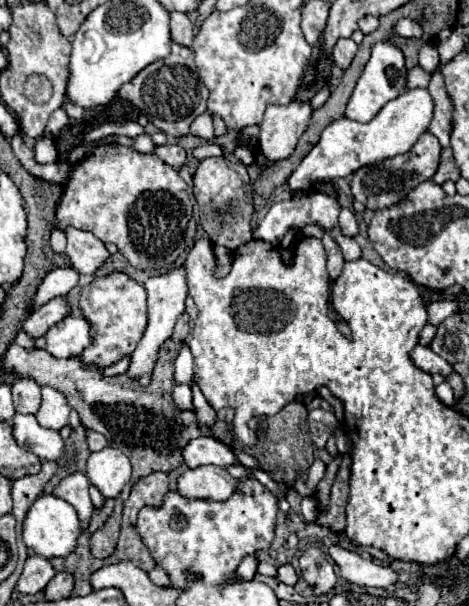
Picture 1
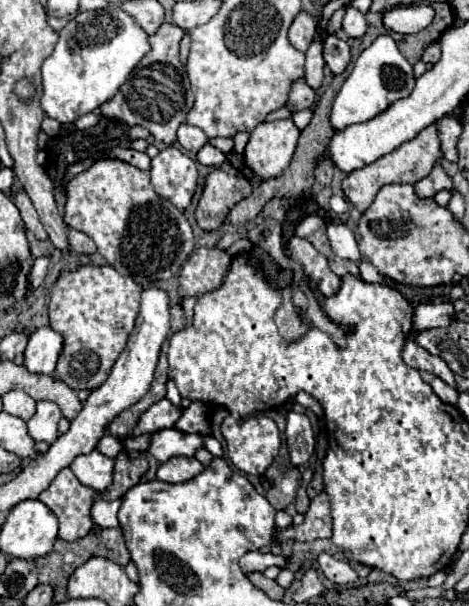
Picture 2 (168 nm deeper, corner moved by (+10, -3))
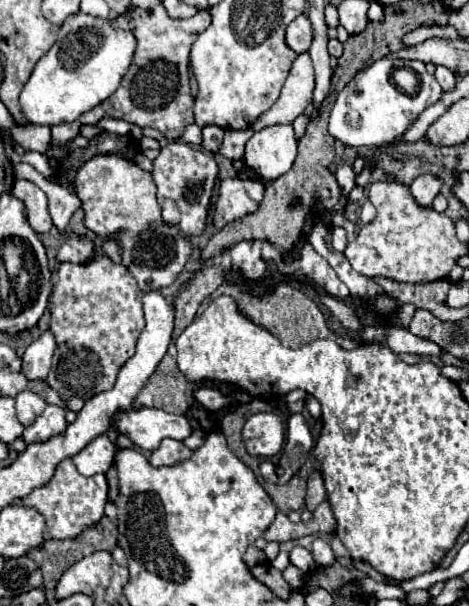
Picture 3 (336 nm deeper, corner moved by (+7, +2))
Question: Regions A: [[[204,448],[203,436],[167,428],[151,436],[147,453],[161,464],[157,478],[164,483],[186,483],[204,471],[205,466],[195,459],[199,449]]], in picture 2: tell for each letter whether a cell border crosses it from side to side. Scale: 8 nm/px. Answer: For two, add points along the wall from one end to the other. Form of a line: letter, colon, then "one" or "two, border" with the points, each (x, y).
A: two, border (194, 458), (185, 455), (175, 455), (161, 463)

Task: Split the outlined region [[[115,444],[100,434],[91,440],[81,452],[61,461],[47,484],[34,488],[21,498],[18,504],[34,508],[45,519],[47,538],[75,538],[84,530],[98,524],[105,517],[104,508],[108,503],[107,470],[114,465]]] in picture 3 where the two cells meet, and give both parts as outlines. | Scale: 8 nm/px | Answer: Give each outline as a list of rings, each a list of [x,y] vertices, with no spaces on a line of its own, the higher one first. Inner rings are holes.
[[[100,434],[81,452],[72,456],[72,462],[82,476],[94,476],[94,474],[107,473],[107,470],[114,465],[116,453],[115,444],[106,434]]]
[[[72,458],[61,461],[47,484],[34,488],[30,494],[21,498],[18,504],[34,508],[45,519],[47,538],[75,538],[84,530],[98,524],[105,517],[104,508],[108,503],[108,481],[106,473],[94,476],[79,474]]]

